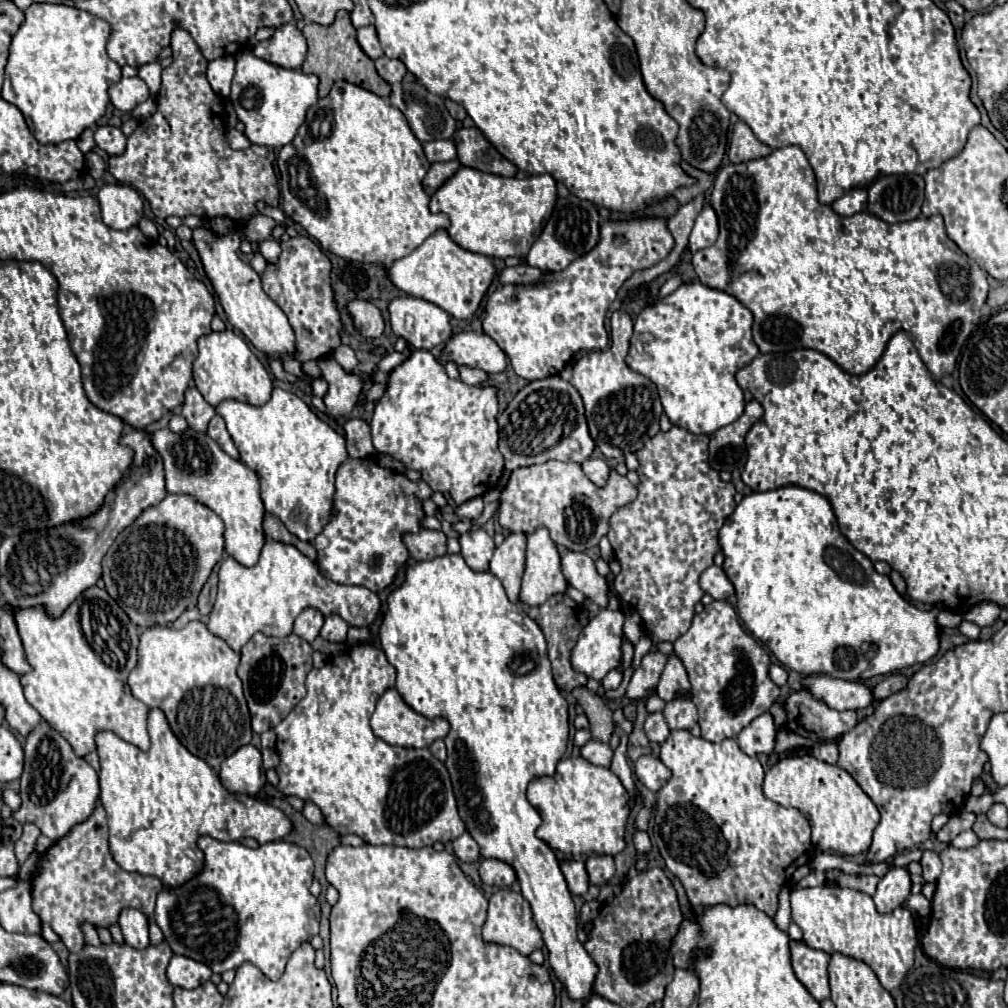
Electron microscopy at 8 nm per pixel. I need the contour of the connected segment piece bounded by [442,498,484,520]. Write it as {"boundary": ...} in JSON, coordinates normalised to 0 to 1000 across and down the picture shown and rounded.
{"boundary":[[[470,494],[470,496],[464,496],[464,498],[452,503],[452,505],[445,500],[438,504],[438,508],[447,509],[447,507],[456,515],[459,512],[466,514],[466,516],[474,516],[476,510],[480,508],[480,498],[478,498],[478,494]]]}

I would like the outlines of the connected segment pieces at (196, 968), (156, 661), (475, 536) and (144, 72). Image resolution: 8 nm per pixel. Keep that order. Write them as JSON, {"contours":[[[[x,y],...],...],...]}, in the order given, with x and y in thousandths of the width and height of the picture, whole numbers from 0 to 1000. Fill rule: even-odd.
{"contours":[[[[177,946],[171,948],[169,958],[167,958],[167,972],[173,978],[185,980],[185,982],[196,980],[198,976],[206,974],[208,968],[210,968],[210,962],[204,956],[185,950],[185,948],[177,948]]],[[[194,615],[188,617],[181,625],[173,625],[169,621],[151,621],[139,631],[137,641],[137,659],[127,671],[127,681],[131,690],[141,694],[149,704],[161,702],[169,724],[173,730],[196,752],[208,758],[214,766],[224,750],[230,750],[236,742],[250,736],[250,720],[248,720],[248,706],[240,688],[240,677],[234,669],[238,659],[238,649],[232,647],[220,633],[206,627],[204,619]]],[[[478,524],[456,530],[456,542],[458,554],[470,567],[484,567],[484,558],[492,546],[492,540]]],[[[149,62],[149,63],[143,63],[137,67],[137,75],[147,83],[151,95],[157,93],[157,87],[159,87],[159,71],[161,71],[161,65],[157,62]]]]}

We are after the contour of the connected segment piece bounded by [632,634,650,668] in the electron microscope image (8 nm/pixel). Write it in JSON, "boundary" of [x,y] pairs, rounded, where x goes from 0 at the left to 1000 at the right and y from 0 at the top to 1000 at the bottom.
{"boundary":[[[639,629],[639,631],[635,633],[635,637],[633,637],[633,641],[631,641],[631,647],[629,647],[629,657],[627,657],[629,663],[633,661],[633,657],[637,655],[637,651],[639,651],[643,645],[645,645],[645,633]]]}

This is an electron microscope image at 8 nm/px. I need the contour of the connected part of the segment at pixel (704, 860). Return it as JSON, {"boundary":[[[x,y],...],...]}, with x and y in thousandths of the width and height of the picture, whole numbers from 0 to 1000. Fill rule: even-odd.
{"boundary":[[[667,724],[657,738],[655,754],[667,764],[667,772],[653,786],[649,835],[661,861],[677,875],[687,905],[694,909],[700,901],[710,897],[748,897],[766,911],[772,903],[772,885],[782,873],[784,857],[796,857],[796,853],[808,849],[802,813],[792,804],[776,802],[758,790],[756,758],[740,750],[730,734],[702,736],[688,732],[683,724]]]}

